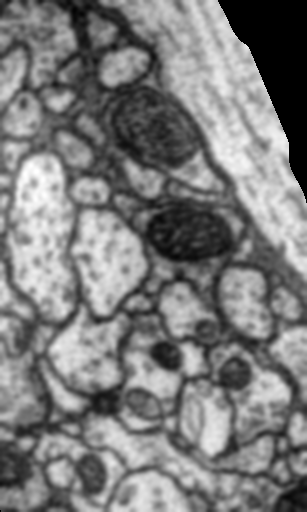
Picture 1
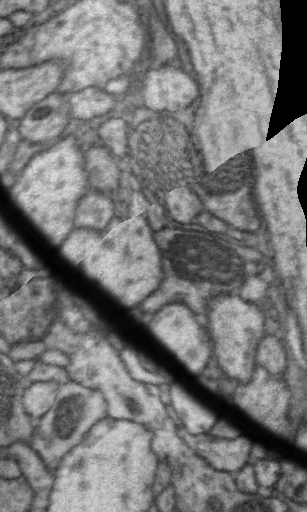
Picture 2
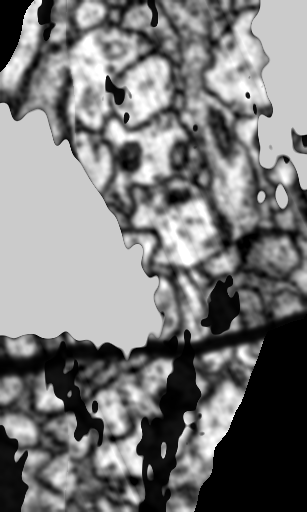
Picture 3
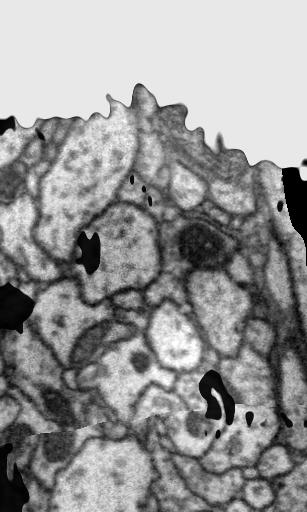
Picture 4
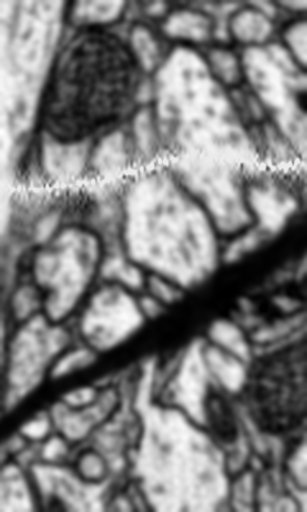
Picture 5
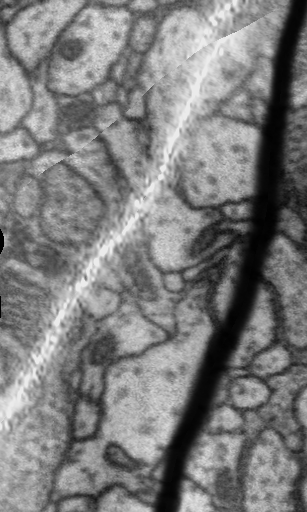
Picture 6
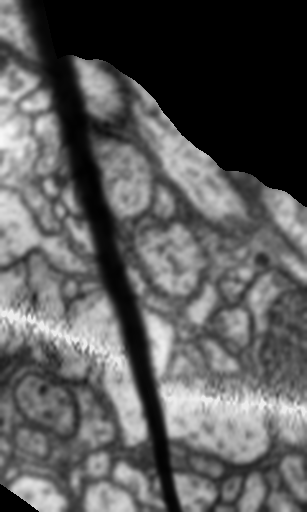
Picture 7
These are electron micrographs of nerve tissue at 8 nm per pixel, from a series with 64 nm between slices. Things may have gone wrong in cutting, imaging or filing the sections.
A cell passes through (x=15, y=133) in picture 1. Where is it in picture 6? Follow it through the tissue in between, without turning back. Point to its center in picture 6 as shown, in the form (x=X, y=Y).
(x=145, y=29)

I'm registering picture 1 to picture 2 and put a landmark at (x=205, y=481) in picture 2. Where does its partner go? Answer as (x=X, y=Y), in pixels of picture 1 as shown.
(x=243, y=494)

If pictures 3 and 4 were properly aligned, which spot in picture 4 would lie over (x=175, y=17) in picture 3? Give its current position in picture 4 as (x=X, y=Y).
(x=194, y=496)

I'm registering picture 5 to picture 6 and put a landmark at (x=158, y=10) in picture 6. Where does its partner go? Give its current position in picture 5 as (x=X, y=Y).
(x=213, y=48)

